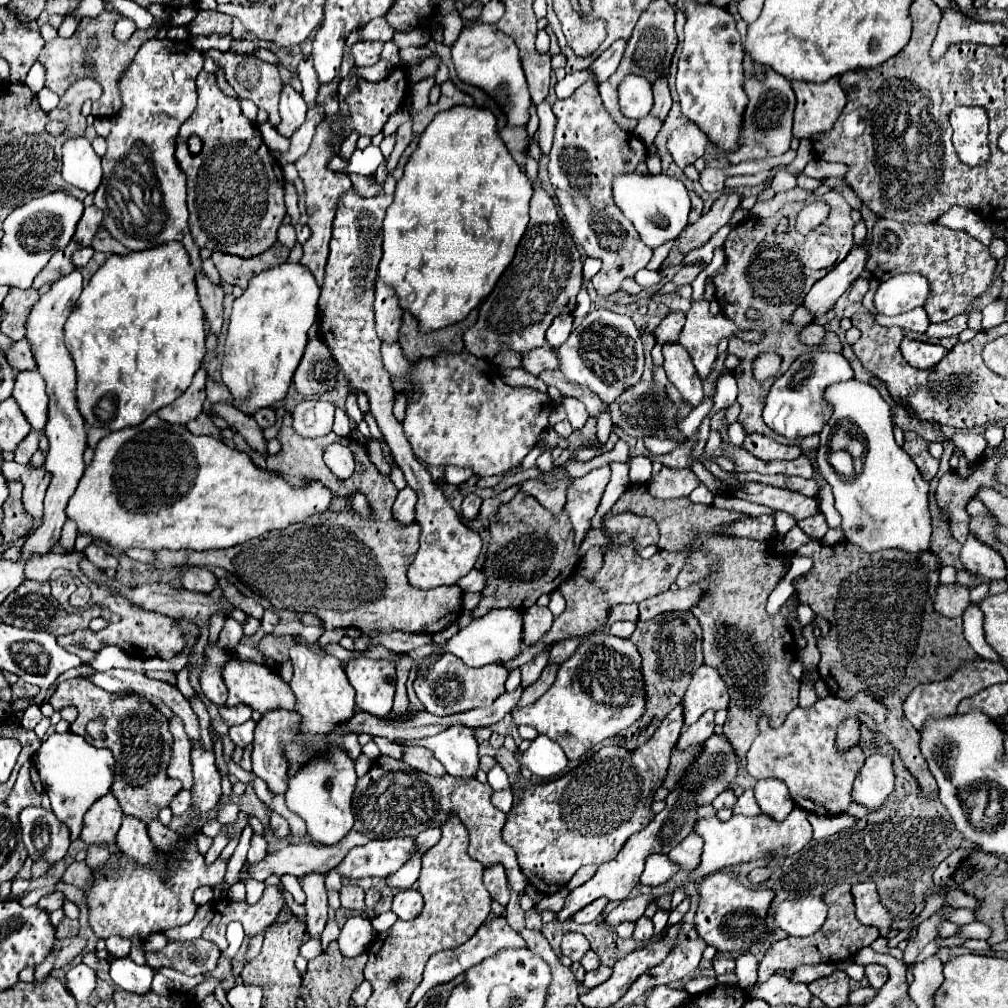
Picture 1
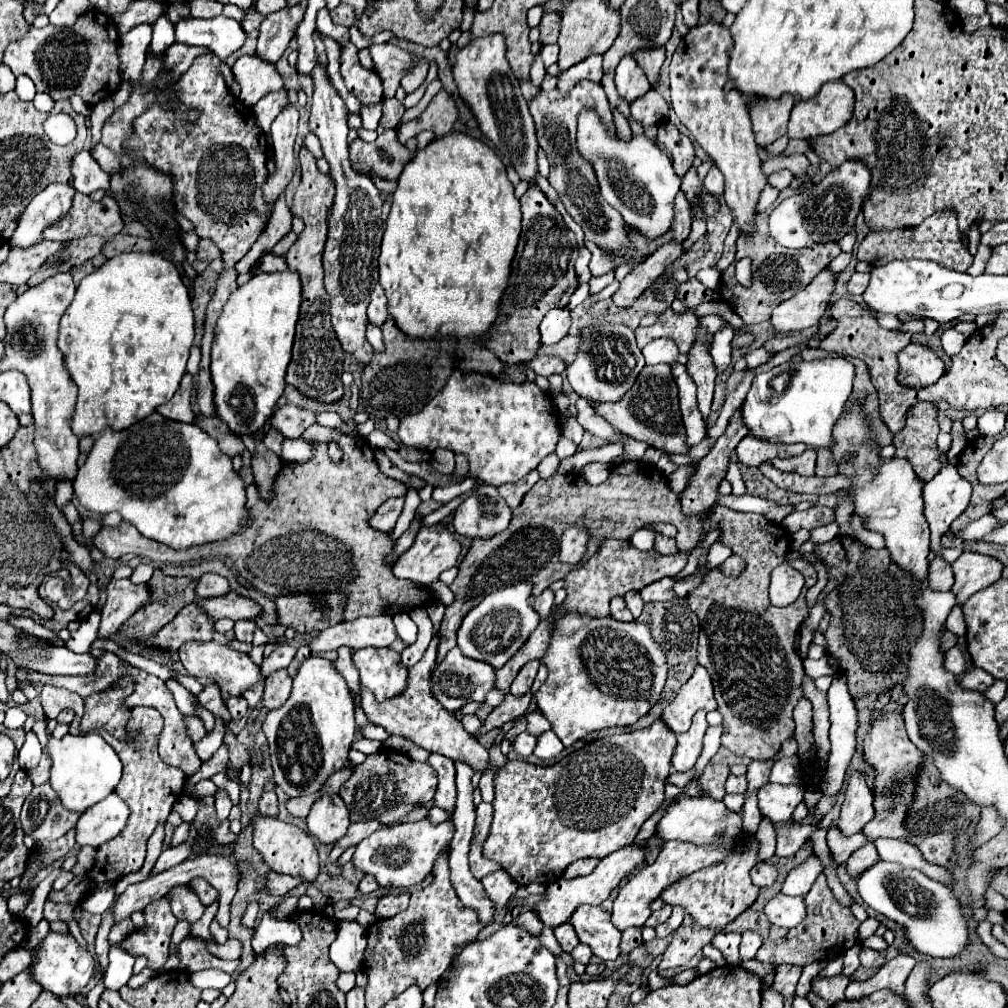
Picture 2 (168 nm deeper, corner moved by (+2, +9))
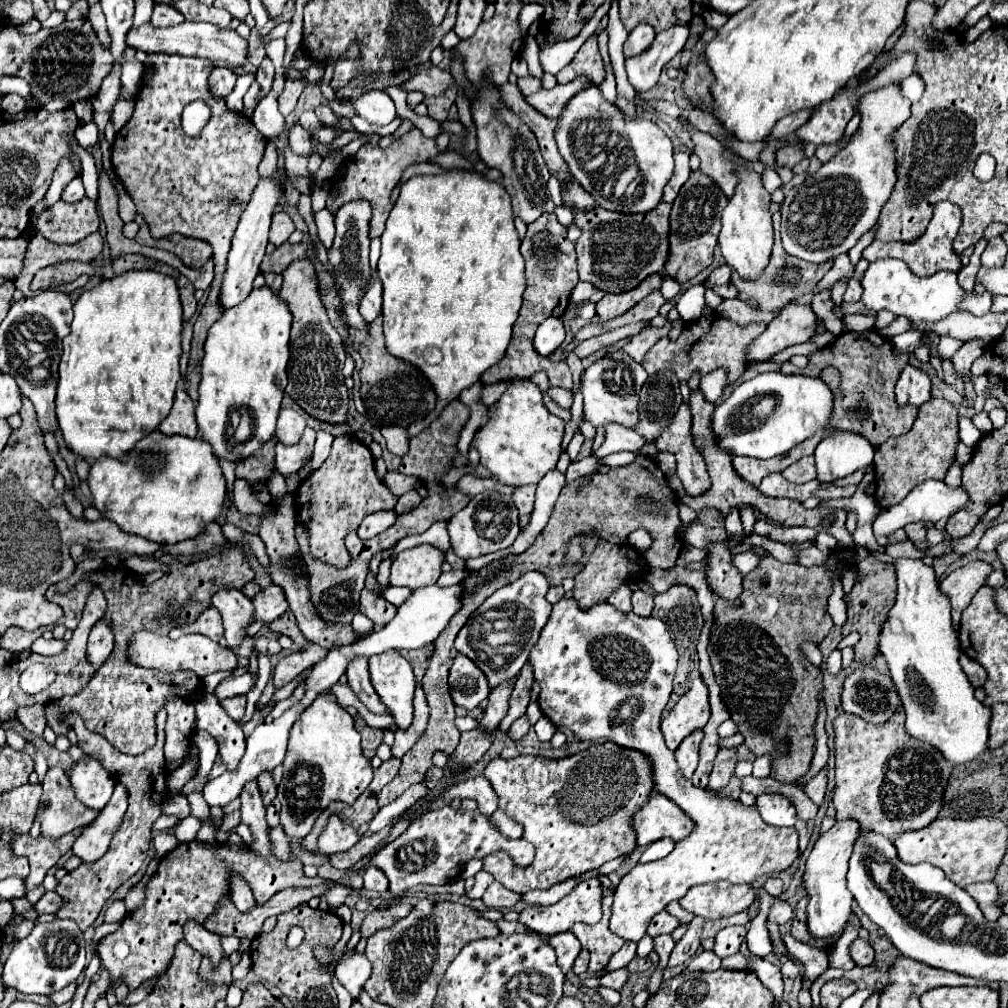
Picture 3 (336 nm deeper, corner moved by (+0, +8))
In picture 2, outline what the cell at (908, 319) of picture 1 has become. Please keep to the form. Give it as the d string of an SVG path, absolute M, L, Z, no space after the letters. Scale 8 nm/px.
M876 313L876 318L881 327L889 330L897 329L901 324L901 320L892 314Z

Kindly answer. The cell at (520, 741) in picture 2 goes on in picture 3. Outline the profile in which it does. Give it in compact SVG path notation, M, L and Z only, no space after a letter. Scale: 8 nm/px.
M542 716L538 722L536 722L536 726L534 726L534 730L536 730L536 734L538 734L538 740L542 740L542 742L548 742L550 738L552 738L552 734L554 734L554 730L556 730L556 726L546 718L546 716Z

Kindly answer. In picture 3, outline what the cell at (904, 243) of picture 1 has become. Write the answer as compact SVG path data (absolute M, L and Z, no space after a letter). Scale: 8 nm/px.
M940 202L936 204L934 208L934 216L926 228L926 232L914 240L914 242L880 242L880 240L874 240L864 252L862 256L868 260L868 262L874 262L874 260L880 260L880 258L900 258L904 260L912 272L916 272L918 276L926 276L926 274L934 274L938 270L952 270L952 272L960 272L962 268L962 262L960 262L960 256L954 252L952 248L952 242L956 238L956 232L960 228L960 220L962 220L962 212L960 208L956 208L956 204L952 202Z

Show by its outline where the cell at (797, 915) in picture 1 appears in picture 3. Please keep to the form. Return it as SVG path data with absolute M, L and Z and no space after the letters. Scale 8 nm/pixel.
M778 900L772 908L770 908L770 914L768 914L768 922L774 922L774 924L778 924L778 926L784 926L784 924L788 924L790 920L792 920L792 908L790 908L790 904L788 902L784 902L784 900Z

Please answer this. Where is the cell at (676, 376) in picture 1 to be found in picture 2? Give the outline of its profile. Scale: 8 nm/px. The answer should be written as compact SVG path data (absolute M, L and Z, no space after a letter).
M674 363L672 371L680 389L680 413L686 429L686 445L696 447L706 437L706 425L696 405L696 387L694 381L686 375L686 365Z

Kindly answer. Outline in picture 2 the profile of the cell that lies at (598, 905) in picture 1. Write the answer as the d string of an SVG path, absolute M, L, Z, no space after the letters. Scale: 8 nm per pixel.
M578 907L570 923L576 929L580 943L588 945L598 959L614 961L620 955L620 935L610 921L610 913L602 907Z

